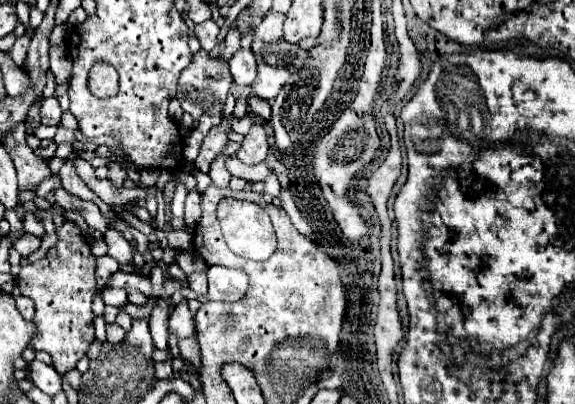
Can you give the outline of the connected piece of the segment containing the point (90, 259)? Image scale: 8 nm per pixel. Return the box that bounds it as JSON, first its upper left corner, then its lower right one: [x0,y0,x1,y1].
[16,221,96,375]

